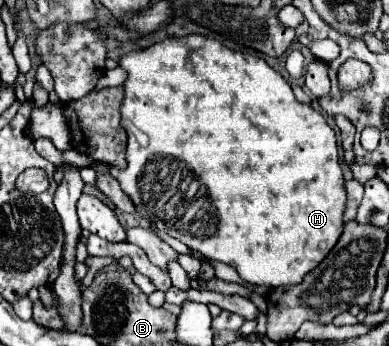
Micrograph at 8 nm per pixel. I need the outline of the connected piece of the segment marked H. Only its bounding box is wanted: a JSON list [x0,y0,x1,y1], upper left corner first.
[111,34,345,288]

